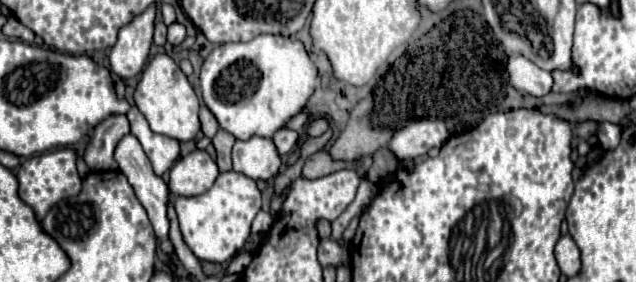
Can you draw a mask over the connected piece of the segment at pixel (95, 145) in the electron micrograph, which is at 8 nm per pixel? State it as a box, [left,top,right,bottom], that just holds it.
[83,114,129,172]

